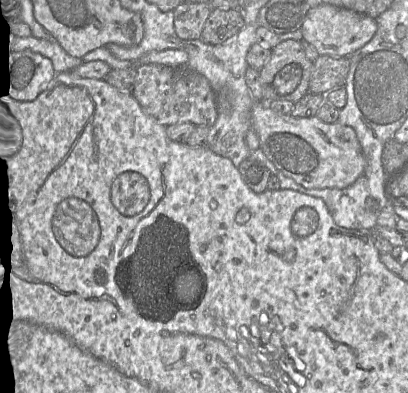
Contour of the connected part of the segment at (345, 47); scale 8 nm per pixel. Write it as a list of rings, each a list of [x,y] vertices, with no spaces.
[[[321,4],[308,11],[300,30],[303,39],[314,46],[320,55],[349,57],[373,38],[377,28],[375,18],[346,8]]]

